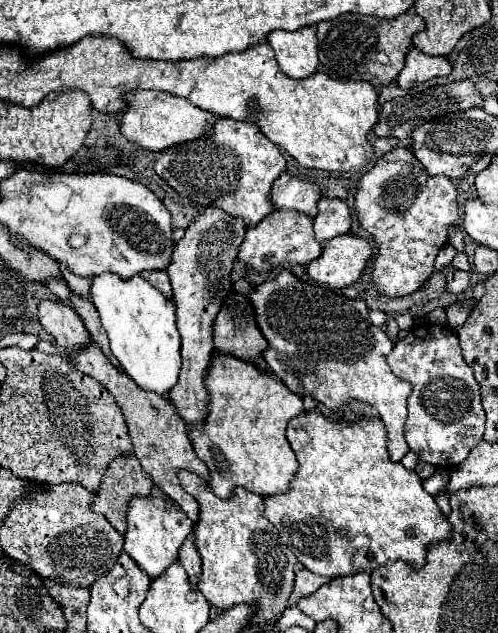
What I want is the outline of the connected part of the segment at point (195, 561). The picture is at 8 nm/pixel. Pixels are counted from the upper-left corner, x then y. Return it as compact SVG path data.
M190 535L190 537L184 541L184 545L180 547L178 559L180 559L180 563L184 565L184 569L186 569L186 573L188 573L190 585L196 587L196 583L198 583L198 579L200 579L200 573L202 573L202 569L200 569L200 567L202 567L202 559L200 559L200 555L198 555L198 551L196 551L194 535Z

